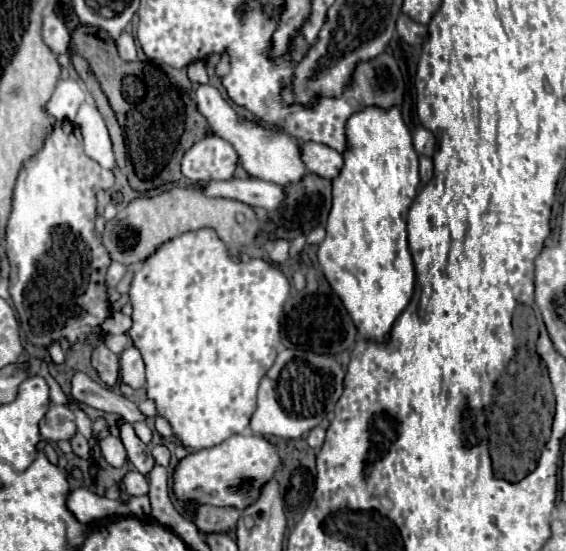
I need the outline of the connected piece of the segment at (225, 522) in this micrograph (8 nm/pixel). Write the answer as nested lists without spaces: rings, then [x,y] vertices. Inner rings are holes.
[[[200,505],[196,509],[194,523],[202,533],[228,533],[236,529],[236,521],[240,513],[232,507],[214,507],[214,505]]]

